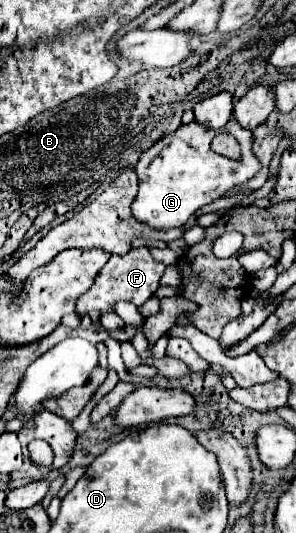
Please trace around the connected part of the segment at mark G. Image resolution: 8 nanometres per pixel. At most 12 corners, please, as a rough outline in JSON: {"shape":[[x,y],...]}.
{"shape":[[229,121],[237,161],[215,155],[217,133],[189,123],[135,165],[133,215],[183,227],[197,209],[261,169],[251,131]]}

